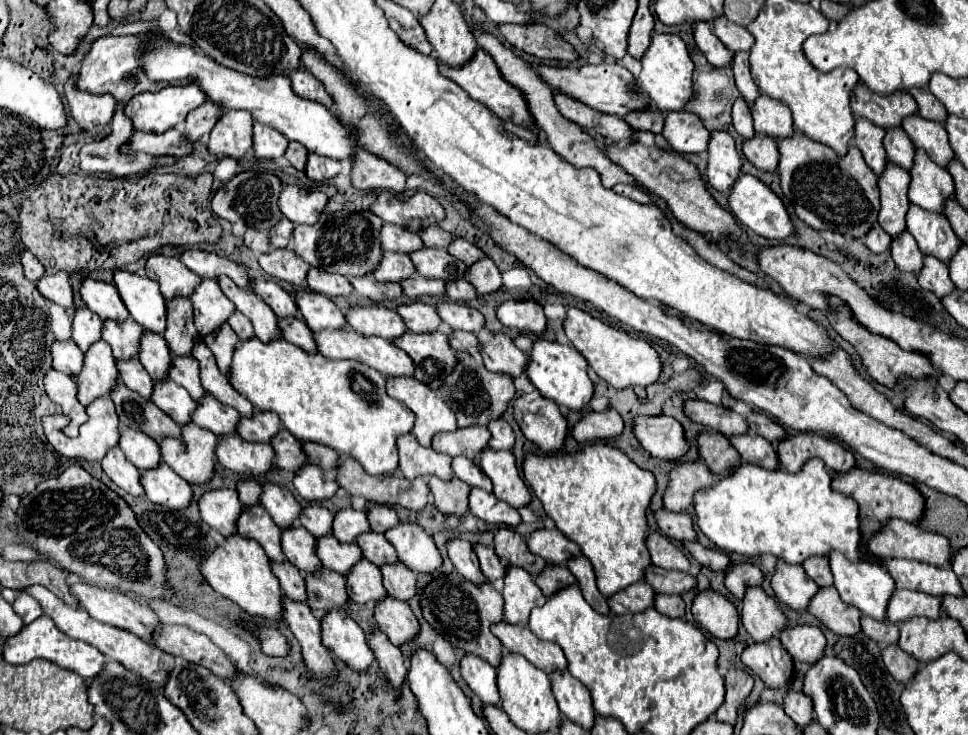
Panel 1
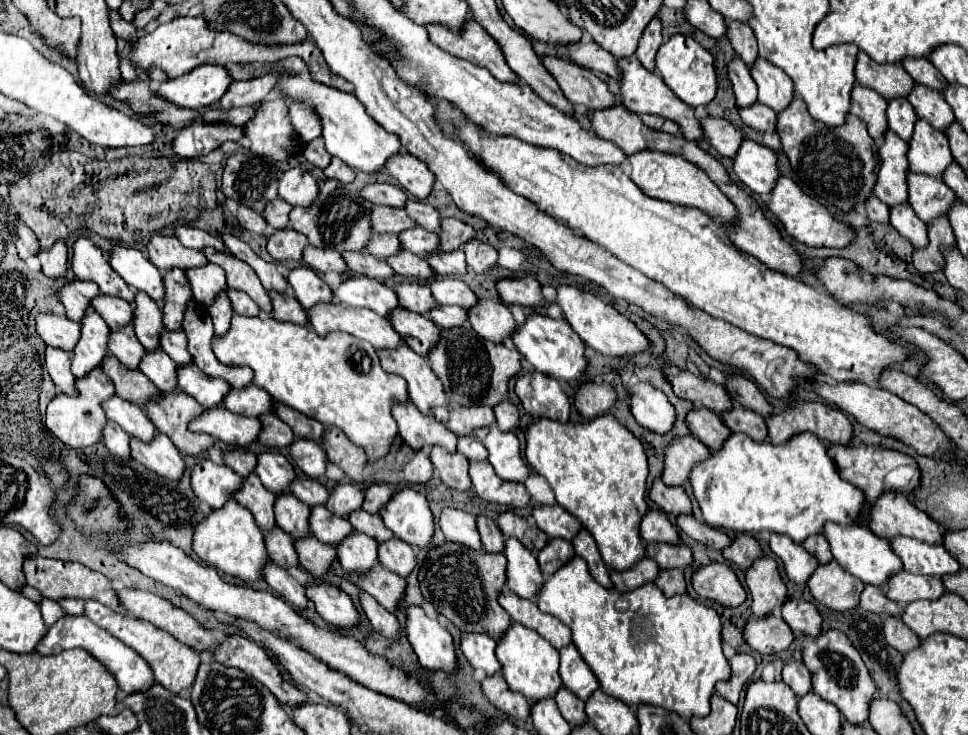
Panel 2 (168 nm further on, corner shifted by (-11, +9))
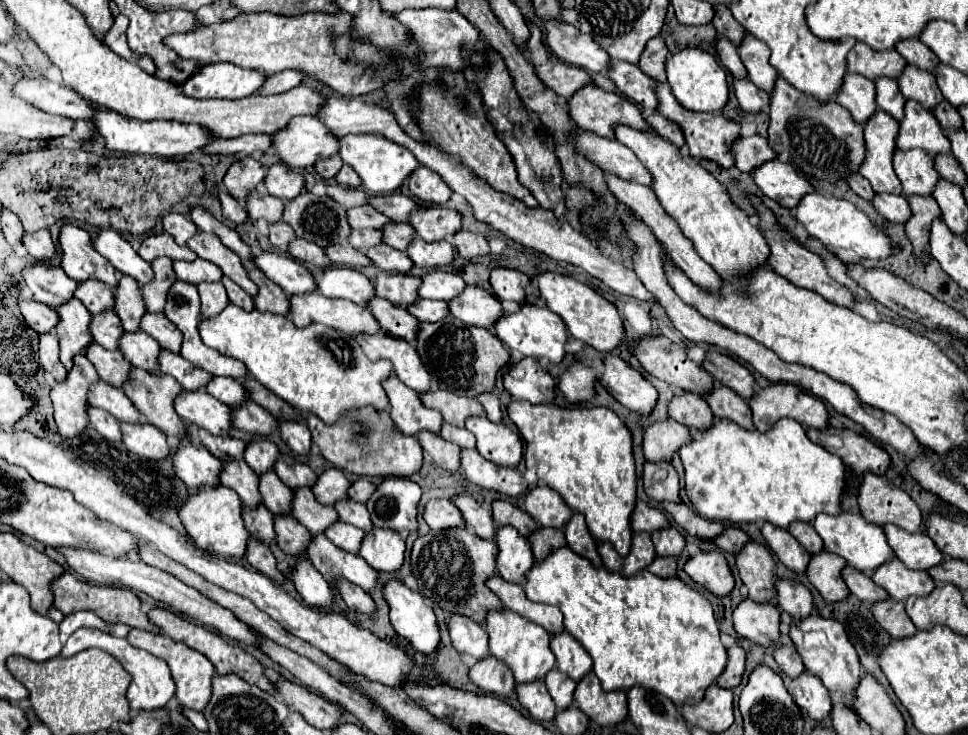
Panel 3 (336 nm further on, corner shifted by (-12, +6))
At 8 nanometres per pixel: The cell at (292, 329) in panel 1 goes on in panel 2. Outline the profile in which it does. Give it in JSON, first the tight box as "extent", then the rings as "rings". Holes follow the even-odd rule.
{"extent":[272,293,308,325],"rings":[[[272,293],[272,303],[274,303],[274,313],[272,317],[278,321],[288,321],[288,323],[296,323],[296,325],[308,325],[308,313],[304,311],[304,307],[300,307],[298,299],[292,293]]]}

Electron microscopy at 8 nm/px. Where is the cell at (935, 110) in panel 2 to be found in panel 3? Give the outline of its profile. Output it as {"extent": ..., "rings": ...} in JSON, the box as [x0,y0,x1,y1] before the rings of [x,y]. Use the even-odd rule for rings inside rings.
{"extent":[897,64,943,108],"rings":[[[907,64],[901,72],[901,76],[897,78],[899,82],[899,90],[905,98],[913,98],[917,102],[921,102],[925,108],[933,108],[937,102],[943,100],[943,94],[933,78],[931,72],[925,72],[917,66]]]}

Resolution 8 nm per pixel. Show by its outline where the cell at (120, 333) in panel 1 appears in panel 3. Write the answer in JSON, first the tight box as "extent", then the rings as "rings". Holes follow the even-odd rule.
{"extent":[75,278,113,314],"rings":[[[93,278],[77,284],[75,298],[79,298],[91,314],[97,314],[99,310],[105,308],[113,308],[113,290]]]}

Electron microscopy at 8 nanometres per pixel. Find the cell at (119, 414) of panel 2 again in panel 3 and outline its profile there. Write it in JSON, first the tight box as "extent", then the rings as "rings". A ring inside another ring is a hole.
{"extent":[87,380,141,422],"rings":[[[99,380],[89,388],[87,400],[91,406],[103,408],[109,414],[113,414],[115,418],[119,418],[121,422],[141,422],[141,414],[139,410],[133,406],[133,402],[125,396],[123,390],[109,386],[107,382]]]}

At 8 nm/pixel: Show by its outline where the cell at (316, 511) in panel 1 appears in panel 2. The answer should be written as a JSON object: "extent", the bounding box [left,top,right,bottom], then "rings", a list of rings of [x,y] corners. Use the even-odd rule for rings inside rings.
{"extent":[292,477,328,507],"rings":[[[298,477],[296,483],[292,483],[292,493],[306,503],[308,507],[316,507],[316,505],[326,505],[328,501],[328,489],[322,487],[322,483],[314,481],[314,479],[306,479],[306,477]]]}

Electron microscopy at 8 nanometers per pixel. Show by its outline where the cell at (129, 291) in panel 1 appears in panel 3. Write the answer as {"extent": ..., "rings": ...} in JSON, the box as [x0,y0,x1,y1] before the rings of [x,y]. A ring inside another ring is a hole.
{"extent":[91,228,153,284],"rings":[[[105,228],[91,242],[93,248],[105,256],[119,272],[133,276],[139,284],[145,284],[149,278],[153,278],[151,264],[145,262],[119,232]]]}

